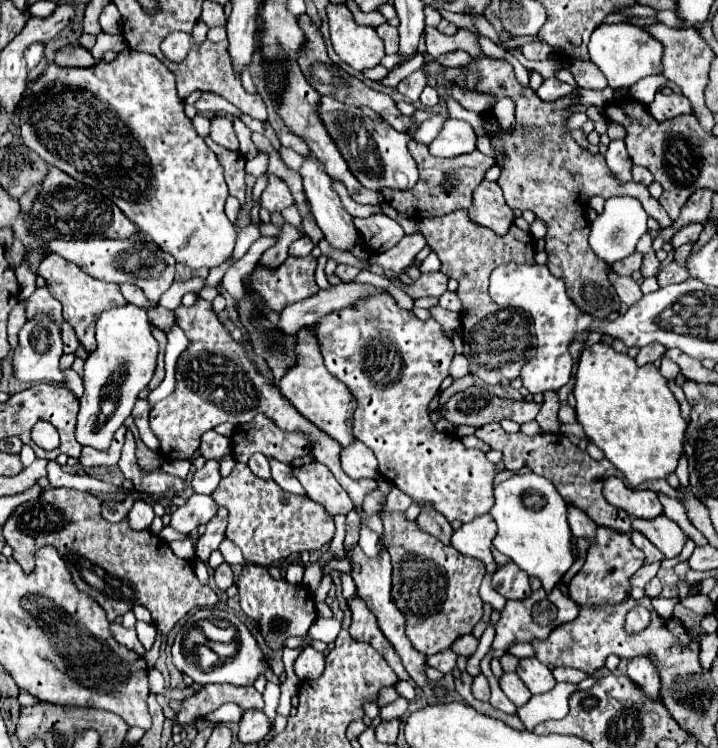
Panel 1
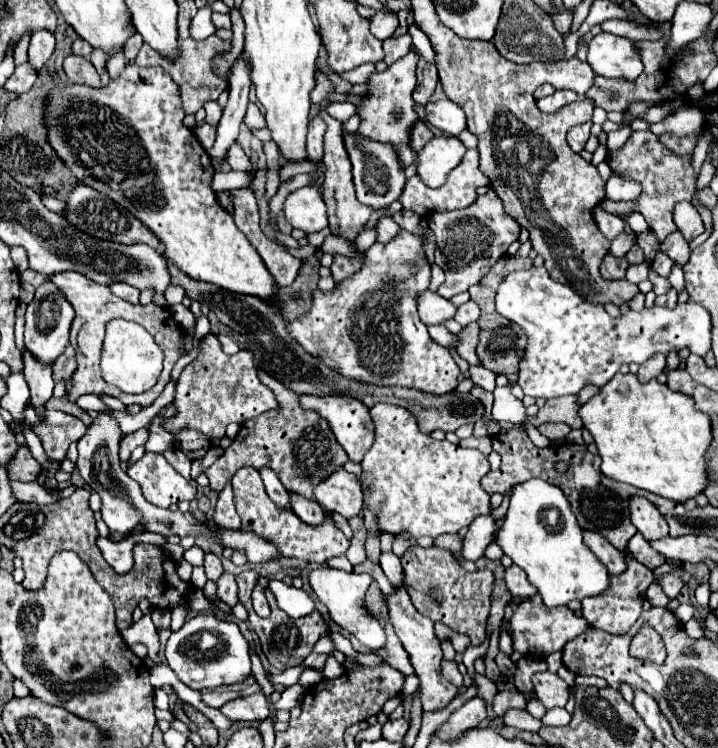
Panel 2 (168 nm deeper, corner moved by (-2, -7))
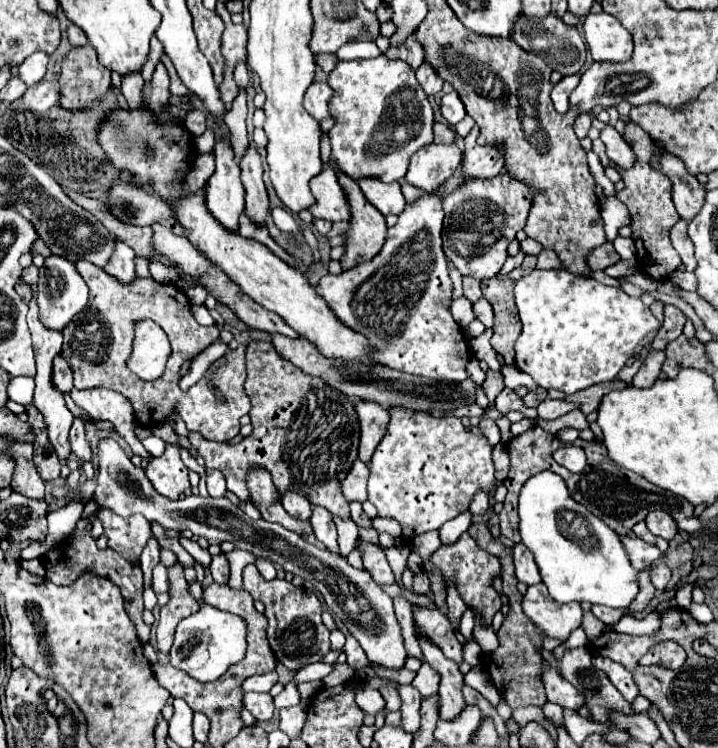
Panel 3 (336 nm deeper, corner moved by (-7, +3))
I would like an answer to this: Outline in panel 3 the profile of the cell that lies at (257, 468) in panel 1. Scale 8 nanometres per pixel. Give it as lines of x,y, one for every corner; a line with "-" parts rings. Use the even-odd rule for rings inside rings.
286,492
286,494
282,496
282,506
284,506
284,510
286,510
290,516
294,516
294,518
298,518
298,520
304,520
304,522
310,520
312,504
310,504
304,496
300,496
300,494
296,494
296,492

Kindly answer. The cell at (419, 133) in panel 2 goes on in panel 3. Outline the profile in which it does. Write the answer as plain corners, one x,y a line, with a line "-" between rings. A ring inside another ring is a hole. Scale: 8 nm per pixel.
440,122
434,124
434,142
436,144
452,144
454,138
456,138
456,132
450,126
440,124

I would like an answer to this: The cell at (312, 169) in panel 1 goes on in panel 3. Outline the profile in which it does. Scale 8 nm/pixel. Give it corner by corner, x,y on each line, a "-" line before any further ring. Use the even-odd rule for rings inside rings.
314,82
308,90
306,90
306,96
304,96
304,108
320,122
322,118
330,116
330,106
328,106
328,100
330,100
330,94
332,94
332,88
326,84
326,82

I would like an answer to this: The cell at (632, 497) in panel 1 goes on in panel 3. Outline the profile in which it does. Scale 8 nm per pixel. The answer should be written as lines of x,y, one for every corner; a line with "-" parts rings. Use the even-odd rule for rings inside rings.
664,510
650,512
646,516
646,524
648,524
652,534
656,534
660,538
666,538
666,540
672,540
678,534
678,526
674,524
674,518

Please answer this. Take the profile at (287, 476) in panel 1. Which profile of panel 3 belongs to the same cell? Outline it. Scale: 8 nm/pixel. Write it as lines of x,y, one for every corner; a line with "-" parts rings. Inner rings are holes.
312,506
310,524
312,524
316,540
320,540
330,552
340,554
338,540
336,540
338,536
336,536
336,526
332,522
332,514
326,508
322,508
322,506

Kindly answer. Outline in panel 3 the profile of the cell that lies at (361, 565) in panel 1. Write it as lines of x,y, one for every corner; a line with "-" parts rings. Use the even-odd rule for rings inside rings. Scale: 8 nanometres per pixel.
418,638
420,648
424,654
424,660
440,672
440,718
444,720
454,720
458,712
466,706
464,696
462,696
462,686
464,686
464,674
458,670
458,664
448,660
440,648
436,648
428,638

